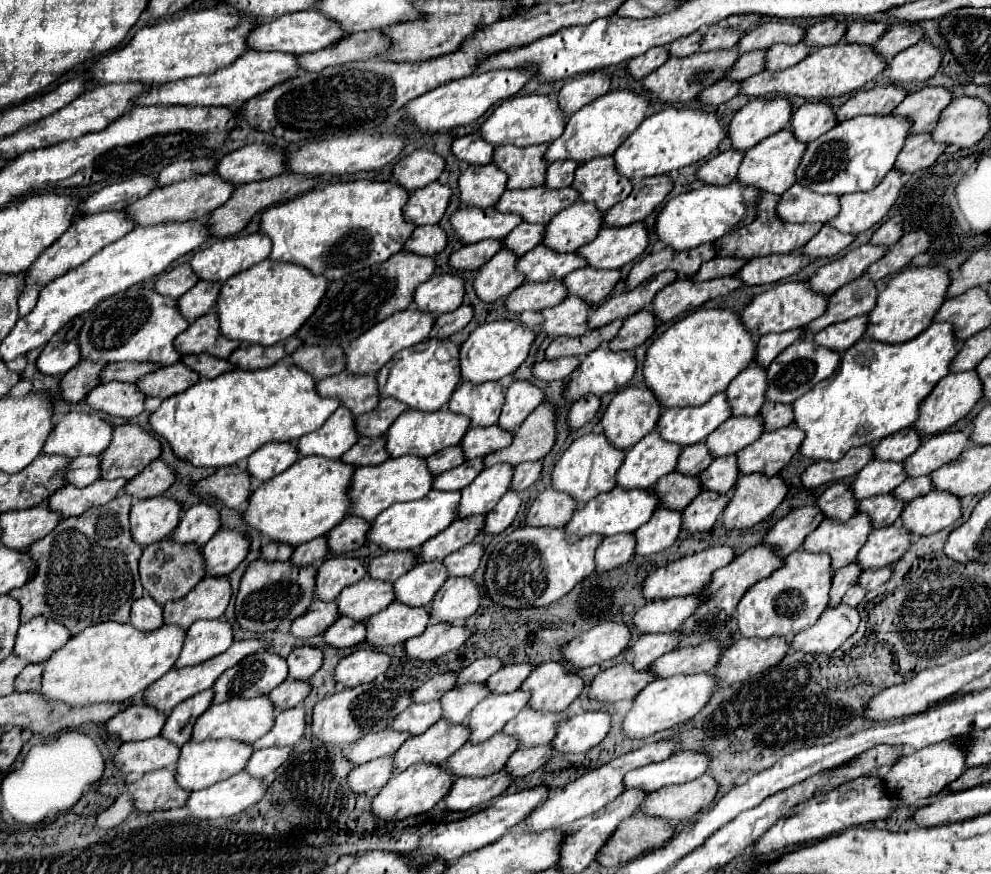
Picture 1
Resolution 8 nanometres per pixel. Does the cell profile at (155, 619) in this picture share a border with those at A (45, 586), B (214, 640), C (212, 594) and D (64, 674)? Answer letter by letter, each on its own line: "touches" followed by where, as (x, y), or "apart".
A: touches (131, 606)
B: apart
C: touches (163, 614)
D: touches (144, 630)

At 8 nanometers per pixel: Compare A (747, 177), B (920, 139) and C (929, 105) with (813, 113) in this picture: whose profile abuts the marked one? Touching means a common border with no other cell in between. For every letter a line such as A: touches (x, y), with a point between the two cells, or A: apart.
A: touches (795, 136)
B: apart
C: apart

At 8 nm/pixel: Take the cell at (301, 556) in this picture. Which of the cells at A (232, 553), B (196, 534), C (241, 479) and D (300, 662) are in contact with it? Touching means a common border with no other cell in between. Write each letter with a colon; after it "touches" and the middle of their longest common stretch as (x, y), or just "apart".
A: apart
B: apart
C: apart
D: apart

